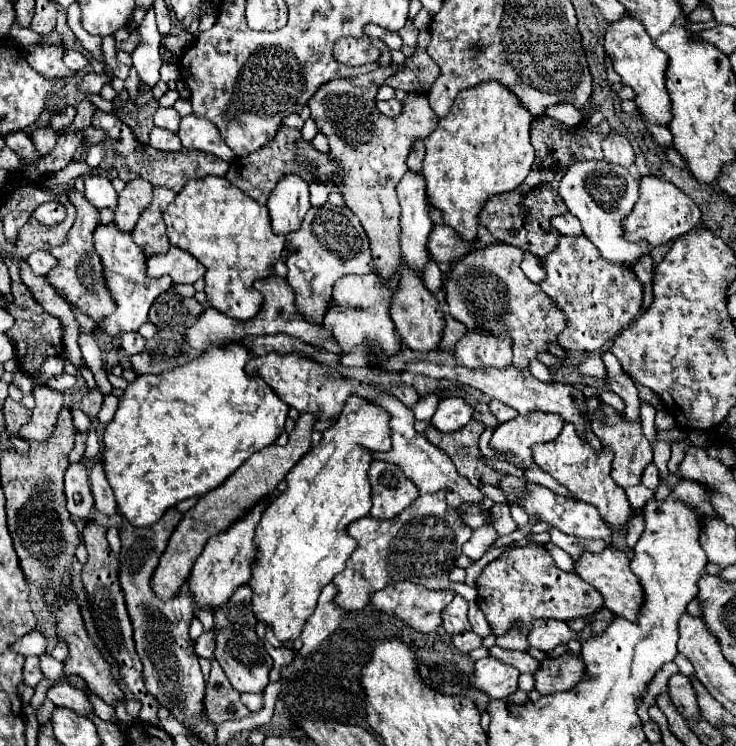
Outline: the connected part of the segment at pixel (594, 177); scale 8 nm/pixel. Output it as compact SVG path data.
M603 159L571 163L559 183L559 193L569 211L581 221L583 233L591 239L591 243L595 243L607 261L633 267L641 255L649 253L649 245L645 241L631 243L623 239L621 221L629 215L639 195L639 177L635 177L629 169L613 167L613 163L605 163Z

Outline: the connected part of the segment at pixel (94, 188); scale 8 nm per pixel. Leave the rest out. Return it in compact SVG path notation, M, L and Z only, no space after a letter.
M91 173L87 179L85 179L85 197L97 207L97 209L103 209L103 207L115 207L117 205L117 193L111 185L111 181L103 175L97 175L97 173Z

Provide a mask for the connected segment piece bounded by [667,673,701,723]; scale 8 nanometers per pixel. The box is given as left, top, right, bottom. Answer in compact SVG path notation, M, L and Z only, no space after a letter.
M677 673L669 679L669 687L667 687L667 693L669 697L673 699L675 707L679 709L679 713L685 717L685 721L701 721L701 715L699 715L699 707L697 707L697 699L695 699L695 691L691 687L691 681Z

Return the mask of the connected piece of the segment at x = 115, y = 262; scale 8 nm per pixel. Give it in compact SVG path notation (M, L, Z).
M115 223L99 225L95 229L95 247L97 247L97 253L101 255L101 261L105 267L107 287L117 303L115 313L109 319L101 321L99 329L109 333L111 337L123 335L125 331L137 331L147 321L147 313L149 313L149 307L153 305L153 301L161 293L165 293L173 281L169 277L159 277L159 279L149 277L145 271L145 261L147 261L145 251L141 251L141 247L135 245L131 231L121 231Z

